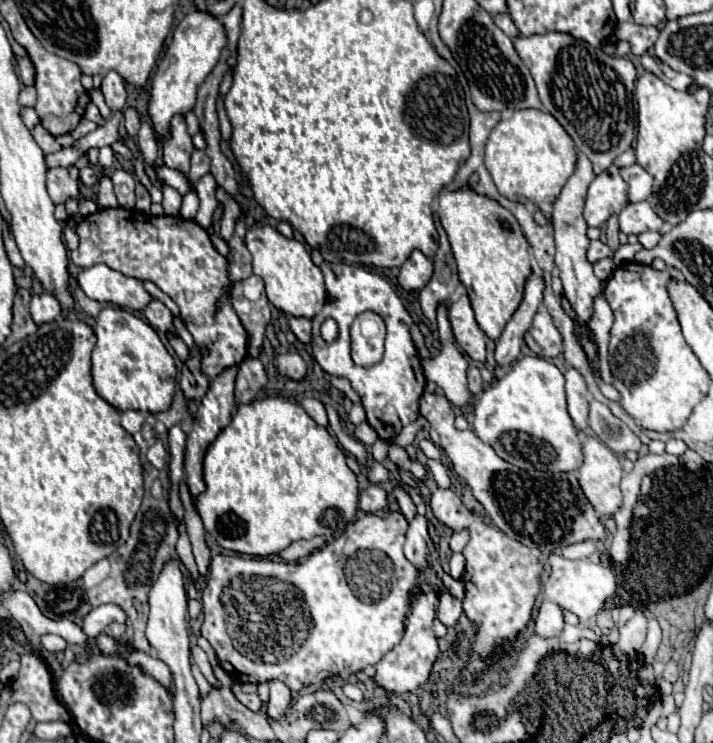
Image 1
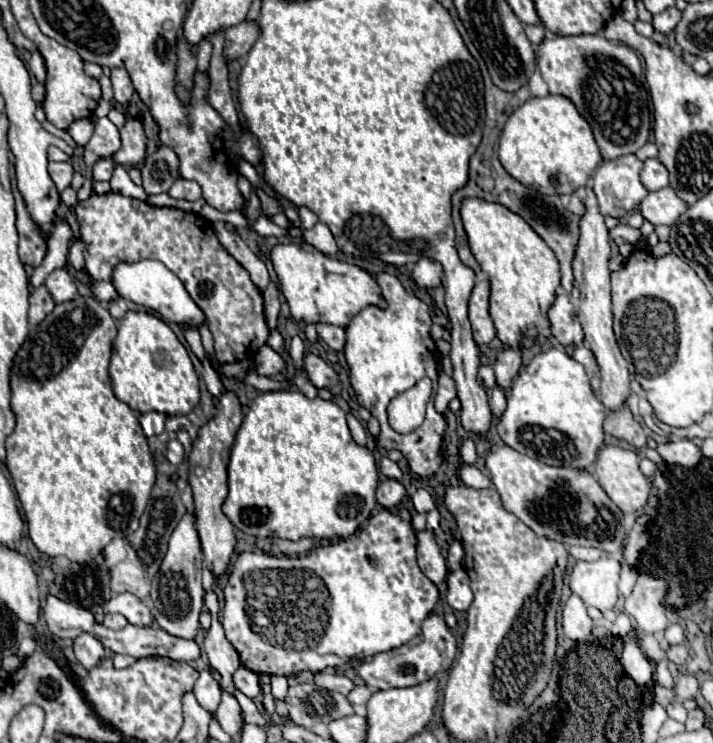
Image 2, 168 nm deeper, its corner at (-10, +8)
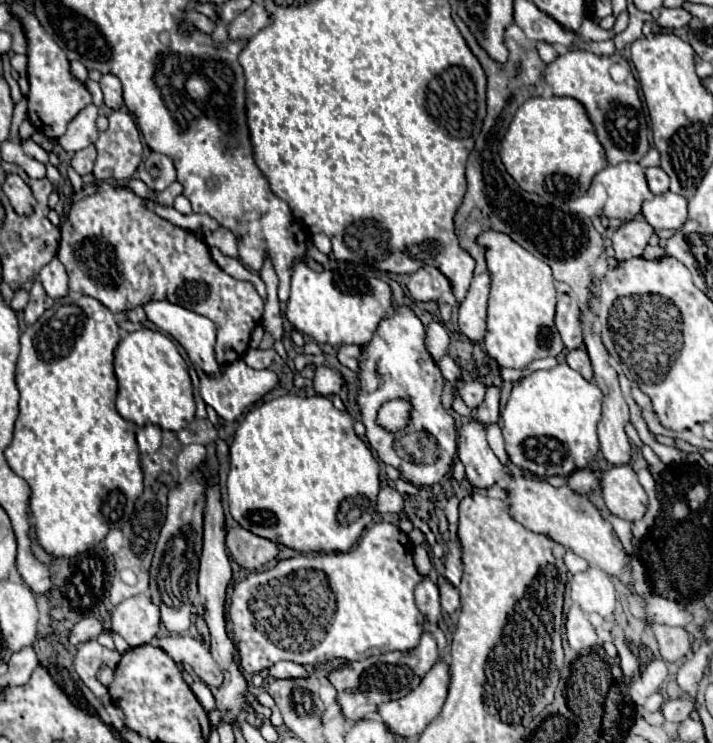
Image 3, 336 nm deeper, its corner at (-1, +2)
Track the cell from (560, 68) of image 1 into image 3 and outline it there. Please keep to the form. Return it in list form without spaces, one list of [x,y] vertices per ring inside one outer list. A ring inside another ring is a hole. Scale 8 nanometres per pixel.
[[[569,50],[545,66],[545,80],[555,96],[569,96],[583,104],[589,120],[593,122],[595,134],[605,148],[609,164],[619,164],[625,160],[639,162],[649,150],[649,140],[643,106],[637,94],[637,80],[629,70],[623,82],[615,82],[611,76],[611,66],[615,64],[629,70],[629,64],[621,54],[597,56],[587,50]]]

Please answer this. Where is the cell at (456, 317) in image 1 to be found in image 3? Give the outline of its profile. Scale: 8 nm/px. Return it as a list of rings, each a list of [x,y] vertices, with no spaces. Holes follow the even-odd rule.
[[[485,272],[473,278],[467,298],[459,306],[459,330],[471,342],[481,342],[485,336],[487,296],[489,296],[489,274]]]

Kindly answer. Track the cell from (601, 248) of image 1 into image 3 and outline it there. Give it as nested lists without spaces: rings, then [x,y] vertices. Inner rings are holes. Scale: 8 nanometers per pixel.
[[[643,218],[623,222],[621,228],[611,238],[613,248],[615,248],[615,258],[629,260],[629,258],[641,256],[651,234],[653,234],[653,228]]]

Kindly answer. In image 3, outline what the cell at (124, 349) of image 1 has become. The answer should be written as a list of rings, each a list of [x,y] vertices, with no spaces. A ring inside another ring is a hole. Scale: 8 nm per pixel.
[[[141,328],[123,336],[115,348],[115,376],[119,382],[117,410],[137,426],[157,424],[163,430],[181,430],[195,418],[193,386],[187,364],[177,346],[157,330]]]

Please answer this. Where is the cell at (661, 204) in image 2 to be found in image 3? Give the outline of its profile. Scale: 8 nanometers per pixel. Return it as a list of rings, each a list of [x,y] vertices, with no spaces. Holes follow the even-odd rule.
[[[665,192],[643,202],[641,214],[655,230],[677,230],[687,220],[687,200],[679,194]]]

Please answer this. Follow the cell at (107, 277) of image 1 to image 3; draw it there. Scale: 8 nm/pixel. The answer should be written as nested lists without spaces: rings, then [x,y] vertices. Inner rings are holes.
[[[149,300],[143,304],[143,310],[147,314],[147,320],[153,322],[159,330],[171,334],[185,350],[187,350],[187,356],[191,360],[191,364],[201,370],[201,372],[207,372],[207,374],[213,374],[213,376],[219,376],[221,368],[215,360],[215,354],[213,354],[213,346],[215,346],[215,324],[201,316],[201,314],[195,314],[183,306],[177,306],[177,304],[171,304],[169,300]]]

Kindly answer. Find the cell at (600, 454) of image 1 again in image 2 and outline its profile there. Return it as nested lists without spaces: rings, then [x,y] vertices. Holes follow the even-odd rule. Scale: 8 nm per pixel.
[[[602,446],[596,460],[596,478],[622,512],[640,510],[650,494],[650,484],[638,468],[638,454],[620,446]]]

